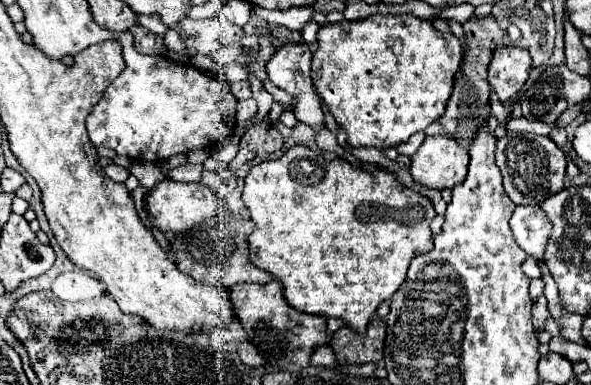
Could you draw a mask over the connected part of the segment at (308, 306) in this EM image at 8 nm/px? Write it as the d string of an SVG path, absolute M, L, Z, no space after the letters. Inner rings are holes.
M294 145L290 147L280 159L274 159L274 161L264 161L256 167L250 169L250 173L246 175L244 179L244 191L242 191L242 199L250 211L250 217L252 221L256 223L256 229L252 235L248 235L248 241L250 241L250 263L256 265L258 269L264 269L268 273L272 273L276 279L282 281L284 285L284 297L286 301L302 311L302 313L310 313L310 315L322 315L322 317L340 317L346 321L346 325L354 327L360 335L362 331L366 331L366 325L372 317L372 313L376 311L376 307L390 299L398 287L404 283L406 279L406 271L408 271L408 265L410 261L420 255L420 253L428 253L432 249L432 231L430 231L430 221L436 217L436 211L430 203L428 197L416 193L414 189L402 185L398 181L398 177L392 173L392 171L386 171L378 165L372 165L372 163L362 163L360 167L352 167L346 159L338 159L334 157L332 161L330 159L324 159L324 155L320 153L314 153L310 147L306 145Z

